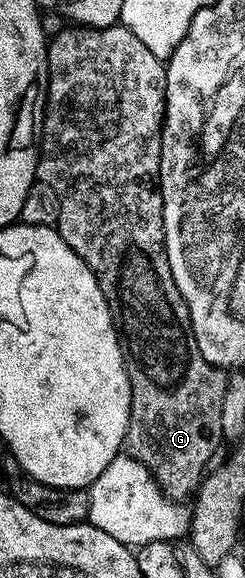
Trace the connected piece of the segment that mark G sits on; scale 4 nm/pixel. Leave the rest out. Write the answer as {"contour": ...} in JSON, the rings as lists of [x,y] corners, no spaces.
{"contour":[[[69,26],[66,32],[48,41],[49,46],[49,90],[45,98],[45,114],[39,129],[39,159],[37,162],[37,180],[45,183],[57,195],[57,221],[55,227],[60,232],[63,242],[87,262],[91,274],[99,282],[99,290],[103,290],[103,298],[113,315],[113,324],[117,327],[117,339],[121,342],[121,352],[125,356],[125,369],[129,375],[131,386],[131,414],[129,415],[128,434],[125,436],[125,448],[128,455],[133,456],[141,464],[148,466],[155,481],[163,493],[170,499],[184,501],[196,491],[200,485],[219,444],[224,441],[221,430],[223,396],[226,373],[211,367],[199,354],[199,346],[195,342],[195,334],[189,317],[189,305],[185,303],[180,290],[175,286],[175,278],[171,274],[171,266],[167,262],[165,249],[165,227],[163,226],[163,198],[158,188],[160,178],[160,138],[161,126],[165,118],[165,74],[166,65],[131,30],[123,26],[112,28],[87,28],[84,26]]]}

